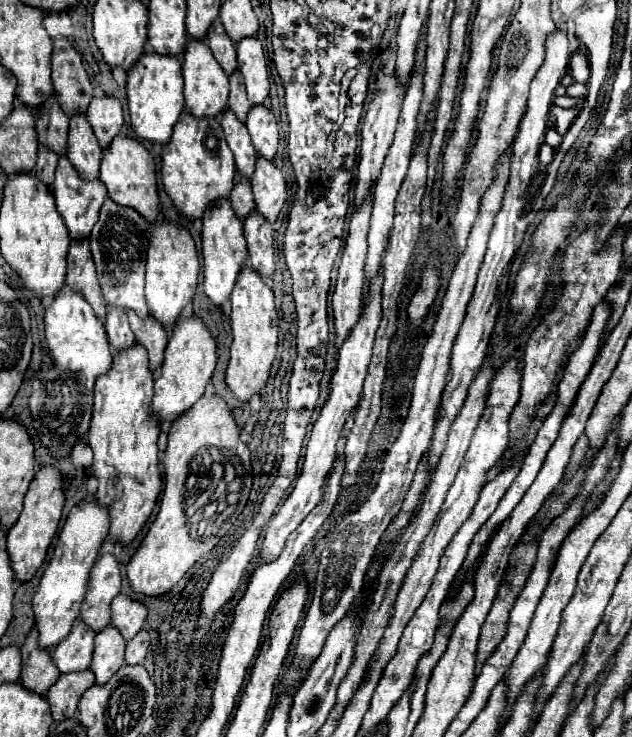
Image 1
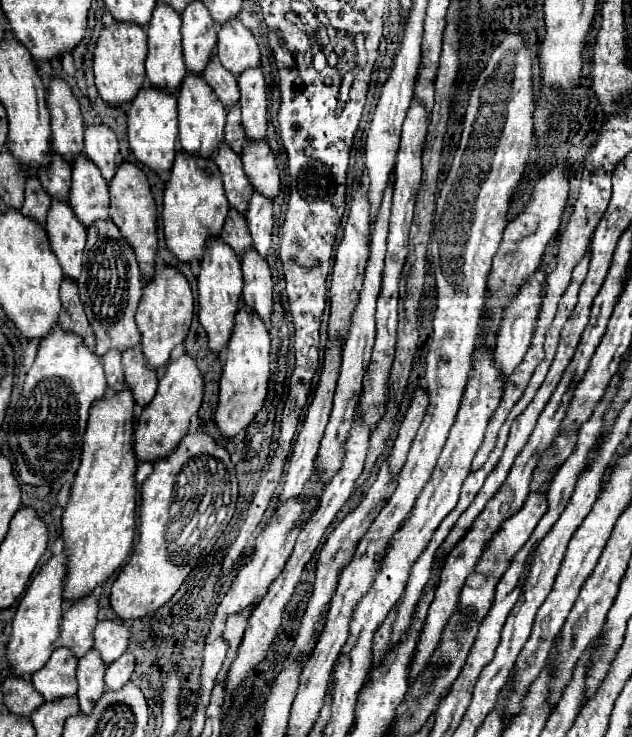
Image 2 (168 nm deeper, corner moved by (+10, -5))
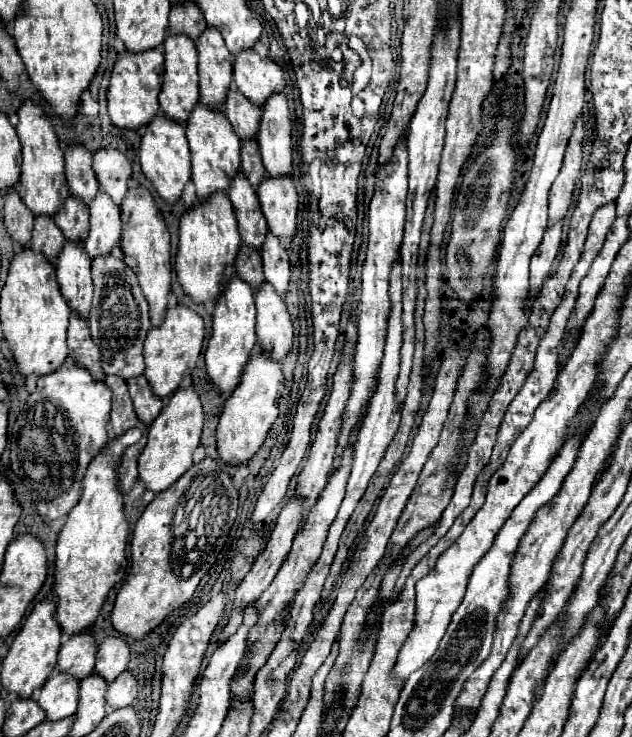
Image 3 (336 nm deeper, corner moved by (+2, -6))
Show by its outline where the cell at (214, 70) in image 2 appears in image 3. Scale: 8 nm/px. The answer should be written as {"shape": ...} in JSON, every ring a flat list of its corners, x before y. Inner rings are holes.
{"shape":[[235,87,229,91,229,101,225,103,225,117,229,119,235,135,241,141,257,141,261,113,257,111,257,107,249,105,249,101,245,101,245,97,241,97]]}

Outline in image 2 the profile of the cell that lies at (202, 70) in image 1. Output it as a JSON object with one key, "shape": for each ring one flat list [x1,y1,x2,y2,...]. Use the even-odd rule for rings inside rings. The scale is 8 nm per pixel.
{"shape":[[187,72,179,92,179,142,181,148,187,152,197,152,201,156,209,156,223,140,223,126,225,126,225,108,221,106,221,100,215,96,213,88,203,80,201,74]]}

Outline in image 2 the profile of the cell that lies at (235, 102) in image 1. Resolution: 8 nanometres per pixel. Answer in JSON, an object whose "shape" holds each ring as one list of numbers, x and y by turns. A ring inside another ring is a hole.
{"shape":[[235,102,233,106,227,108,225,142,227,142,237,154,241,154,241,148,243,148,243,144,245,144,245,130,243,130,243,126,241,126,241,110,239,110,239,102]]}

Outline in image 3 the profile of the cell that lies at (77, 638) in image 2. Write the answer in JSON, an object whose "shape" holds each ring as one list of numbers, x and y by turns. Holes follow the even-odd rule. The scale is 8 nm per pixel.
{"shape":[[91,631,67,637,59,649,57,669,81,681,93,673,95,653,97,653,97,647,95,647,95,639]]}

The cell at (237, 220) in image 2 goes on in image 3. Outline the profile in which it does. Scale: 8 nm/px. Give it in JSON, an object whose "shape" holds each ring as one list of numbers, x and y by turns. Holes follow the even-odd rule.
{"shape":[[241,245,235,269,237,269,237,277,241,277,245,283,249,283,253,287,253,291,257,291,265,283,261,255,253,253,253,249,245,249,245,245]]}

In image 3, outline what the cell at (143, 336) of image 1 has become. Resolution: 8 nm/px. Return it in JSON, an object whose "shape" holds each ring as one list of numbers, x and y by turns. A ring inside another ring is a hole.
{"shape":[[143,375,129,381,129,393,131,393,133,407,135,407,135,413,137,413,139,421,149,427,155,421,155,417,161,413,163,399,153,397,153,393,149,391,149,383,145,381]]}

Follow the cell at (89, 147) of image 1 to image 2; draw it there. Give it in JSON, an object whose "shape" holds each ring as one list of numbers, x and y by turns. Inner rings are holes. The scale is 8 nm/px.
{"shape":[[85,154,73,160,69,204,73,206,77,218,85,226,93,224,93,220,109,218,107,180,101,176,99,168]]}

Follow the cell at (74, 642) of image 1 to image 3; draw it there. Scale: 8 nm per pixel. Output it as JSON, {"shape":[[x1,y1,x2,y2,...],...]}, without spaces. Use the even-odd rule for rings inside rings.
{"shape":[[51,673,49,681,45,681,39,697,39,707,45,711,45,721,59,721,71,717,77,711,77,689,79,683,73,677,65,677,65,673]]}

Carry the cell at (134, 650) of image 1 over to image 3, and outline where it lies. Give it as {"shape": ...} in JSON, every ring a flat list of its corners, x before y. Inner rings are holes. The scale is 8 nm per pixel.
{"shape":[[125,671,121,673,107,689,105,693,105,703,107,703,107,713,111,711,117,711,117,709,123,709,123,707,129,707,133,703,137,695,137,679]]}

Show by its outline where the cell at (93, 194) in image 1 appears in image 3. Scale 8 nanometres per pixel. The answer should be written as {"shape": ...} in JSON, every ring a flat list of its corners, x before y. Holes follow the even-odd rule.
{"shape":[[65,241,65,247,57,261,57,283,67,305,83,319,89,319,91,311,91,259,81,243]]}

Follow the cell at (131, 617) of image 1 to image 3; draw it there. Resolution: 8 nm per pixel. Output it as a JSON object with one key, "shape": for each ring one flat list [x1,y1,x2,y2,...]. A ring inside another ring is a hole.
{"shape":[[107,637,97,651,95,673,101,675,107,683,115,681,129,663,129,647,119,637]]}

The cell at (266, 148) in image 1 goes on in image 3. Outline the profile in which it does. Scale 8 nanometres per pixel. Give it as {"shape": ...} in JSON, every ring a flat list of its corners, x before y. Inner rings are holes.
{"shape":[[265,177,257,191,263,215,267,219,269,231,289,249,293,237,297,235,297,191,293,181,273,181]]}

